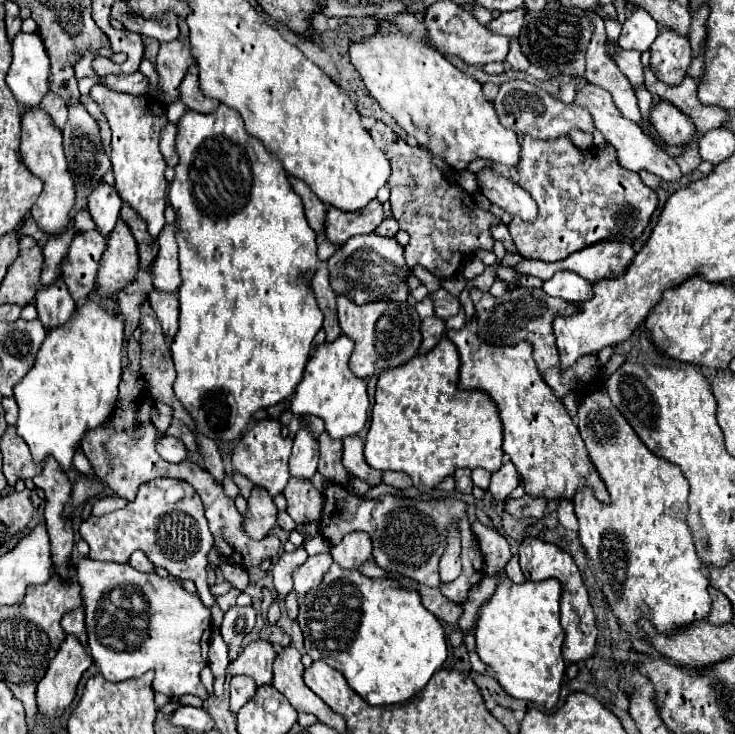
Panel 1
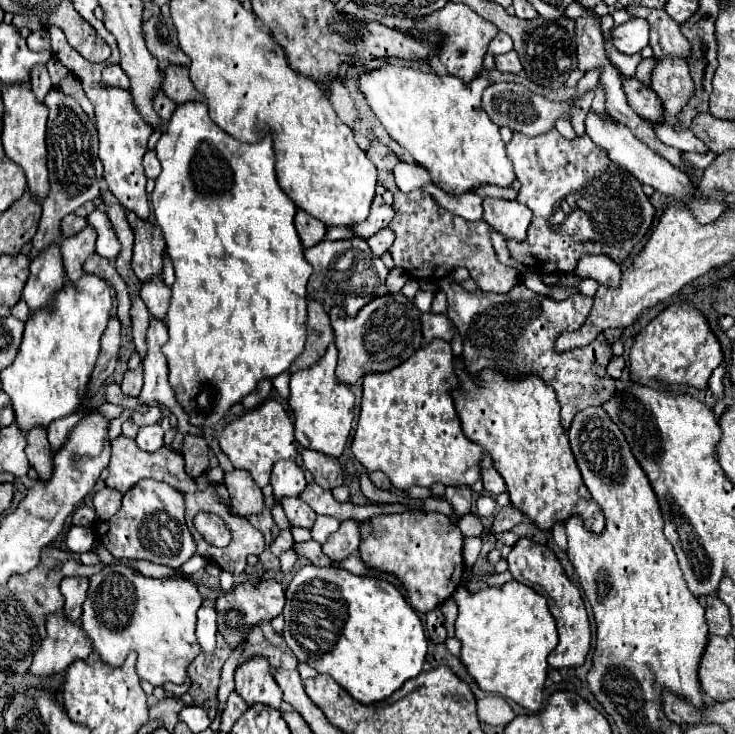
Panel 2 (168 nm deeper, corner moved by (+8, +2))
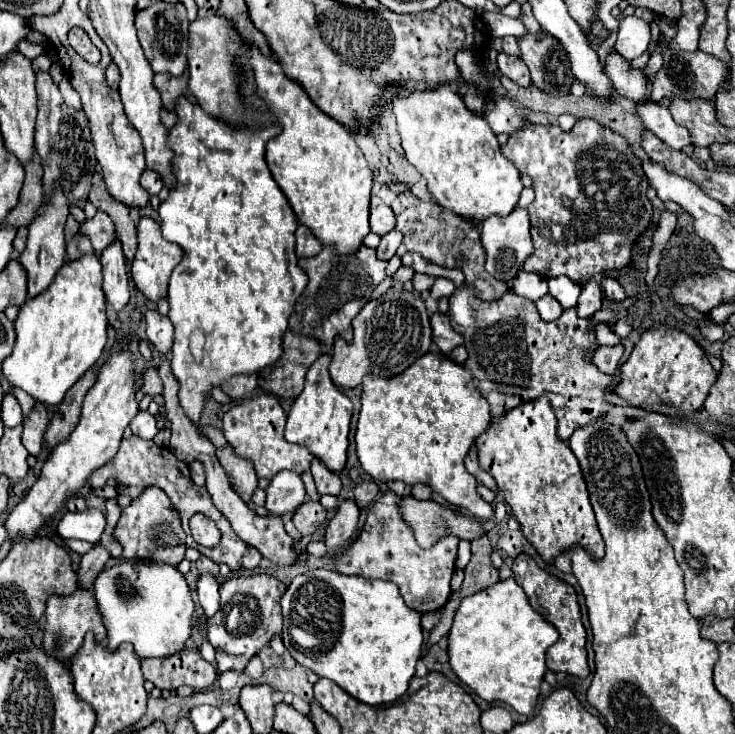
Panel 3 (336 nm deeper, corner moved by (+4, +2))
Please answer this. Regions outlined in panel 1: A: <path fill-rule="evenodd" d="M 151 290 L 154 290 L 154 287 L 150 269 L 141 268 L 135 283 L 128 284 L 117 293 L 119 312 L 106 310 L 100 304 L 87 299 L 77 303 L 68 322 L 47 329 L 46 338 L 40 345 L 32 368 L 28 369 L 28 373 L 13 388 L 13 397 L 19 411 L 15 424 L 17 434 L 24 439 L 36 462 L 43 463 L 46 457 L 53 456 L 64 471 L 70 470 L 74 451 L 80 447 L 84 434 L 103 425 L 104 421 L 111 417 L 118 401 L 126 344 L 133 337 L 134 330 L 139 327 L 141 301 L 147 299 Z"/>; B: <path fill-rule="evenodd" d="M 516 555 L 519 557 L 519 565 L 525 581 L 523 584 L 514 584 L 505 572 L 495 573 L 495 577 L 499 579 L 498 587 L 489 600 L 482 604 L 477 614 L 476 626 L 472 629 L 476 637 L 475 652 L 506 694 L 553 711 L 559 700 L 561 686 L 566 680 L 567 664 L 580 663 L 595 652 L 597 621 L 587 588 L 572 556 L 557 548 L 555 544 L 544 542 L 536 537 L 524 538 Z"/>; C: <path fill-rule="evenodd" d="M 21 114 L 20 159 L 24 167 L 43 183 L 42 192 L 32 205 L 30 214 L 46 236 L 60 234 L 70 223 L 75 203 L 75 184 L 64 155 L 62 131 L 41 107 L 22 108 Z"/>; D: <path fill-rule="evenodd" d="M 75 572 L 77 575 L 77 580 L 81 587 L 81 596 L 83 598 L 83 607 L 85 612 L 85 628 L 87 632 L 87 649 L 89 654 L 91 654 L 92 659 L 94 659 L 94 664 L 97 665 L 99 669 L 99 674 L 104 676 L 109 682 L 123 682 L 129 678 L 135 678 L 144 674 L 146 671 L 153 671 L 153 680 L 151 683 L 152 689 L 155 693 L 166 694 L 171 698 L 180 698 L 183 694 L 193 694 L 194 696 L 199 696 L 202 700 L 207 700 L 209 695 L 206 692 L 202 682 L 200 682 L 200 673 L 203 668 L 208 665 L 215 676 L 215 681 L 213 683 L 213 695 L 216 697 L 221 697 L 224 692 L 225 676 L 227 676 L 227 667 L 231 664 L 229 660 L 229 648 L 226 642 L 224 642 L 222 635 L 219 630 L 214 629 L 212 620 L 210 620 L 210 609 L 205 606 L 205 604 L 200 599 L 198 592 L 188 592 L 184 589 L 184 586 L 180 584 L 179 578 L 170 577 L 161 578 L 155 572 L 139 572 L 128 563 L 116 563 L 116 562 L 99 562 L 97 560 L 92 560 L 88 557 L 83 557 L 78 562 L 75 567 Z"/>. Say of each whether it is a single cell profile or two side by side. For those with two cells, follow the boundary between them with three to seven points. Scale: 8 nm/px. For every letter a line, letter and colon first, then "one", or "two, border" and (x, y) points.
A: two, border (120, 312), (124, 324), (123, 333), (126, 343)
B: two, border (525, 581), (554, 578), (559, 584), (558, 609), (564, 633), (560, 650), (567, 663)
C: one
D: two, border (214, 629), (210, 633), (208, 641), (207, 664)

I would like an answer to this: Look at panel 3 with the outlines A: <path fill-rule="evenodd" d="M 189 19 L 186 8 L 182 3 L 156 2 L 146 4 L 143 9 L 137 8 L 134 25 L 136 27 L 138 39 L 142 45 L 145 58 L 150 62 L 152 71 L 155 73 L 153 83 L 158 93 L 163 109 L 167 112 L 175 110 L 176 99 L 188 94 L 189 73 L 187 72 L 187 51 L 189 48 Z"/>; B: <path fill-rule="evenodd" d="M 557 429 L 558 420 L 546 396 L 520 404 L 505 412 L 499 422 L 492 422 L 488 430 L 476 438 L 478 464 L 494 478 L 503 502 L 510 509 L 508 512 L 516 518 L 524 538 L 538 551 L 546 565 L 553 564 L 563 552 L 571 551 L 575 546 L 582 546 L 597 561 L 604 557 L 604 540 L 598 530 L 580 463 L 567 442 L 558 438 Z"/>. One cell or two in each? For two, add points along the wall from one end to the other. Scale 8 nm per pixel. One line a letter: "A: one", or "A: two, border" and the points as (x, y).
A: two, border (186, 72), (179, 75), (166, 72), (155, 74)
B: one

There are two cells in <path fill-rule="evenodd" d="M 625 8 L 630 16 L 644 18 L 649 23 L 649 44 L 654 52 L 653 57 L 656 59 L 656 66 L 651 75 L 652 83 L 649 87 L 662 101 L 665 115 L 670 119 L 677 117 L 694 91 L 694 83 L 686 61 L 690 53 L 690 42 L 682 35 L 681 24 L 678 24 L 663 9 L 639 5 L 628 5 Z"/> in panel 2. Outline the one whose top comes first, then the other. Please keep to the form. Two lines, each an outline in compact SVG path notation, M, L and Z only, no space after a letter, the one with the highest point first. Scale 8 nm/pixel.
M628 5L625 8L630 16L644 18L649 23L649 44L655 59L667 57L668 54L687 59L690 42L682 35L681 24L666 11L639 5Z
M671 54L656 59L651 77L649 87L658 94L665 115L670 119L677 117L694 91L687 61Z

